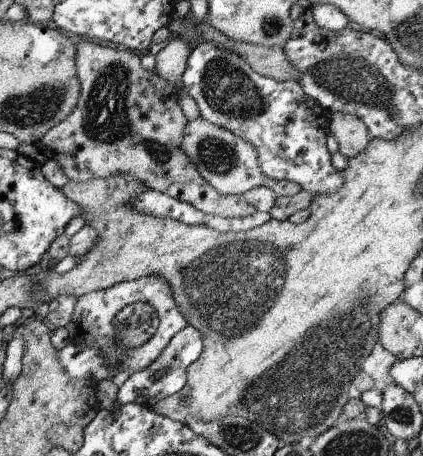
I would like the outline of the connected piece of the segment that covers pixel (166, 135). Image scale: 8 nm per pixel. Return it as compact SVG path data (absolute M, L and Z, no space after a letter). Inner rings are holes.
M96 40L81 41L78 45L77 64L79 81L82 84L79 105L61 124L52 128L37 146L47 159L60 164L68 179L88 182L92 179L108 179L117 173L135 177L147 184L148 188L159 191L171 198L190 204L203 214L223 218L248 217L255 213L270 213L278 196L274 190L259 187L244 195L223 196L216 193L210 184L199 174L198 168L180 149L183 131L188 120L182 113L177 98L178 88L170 88L158 74L146 71L135 52L125 48L110 48Z

